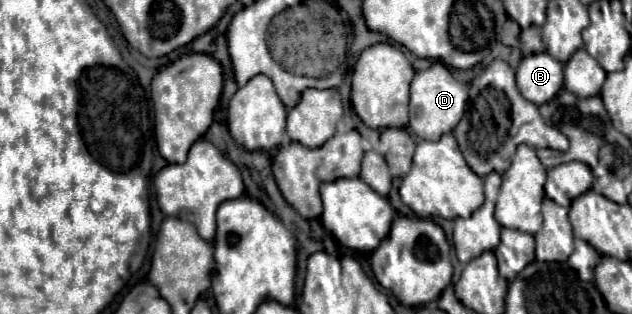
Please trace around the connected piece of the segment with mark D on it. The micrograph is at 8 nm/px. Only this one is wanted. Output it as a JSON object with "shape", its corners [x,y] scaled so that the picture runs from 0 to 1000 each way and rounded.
{"shape":[[[688,197],[682,217],[660,229],[650,261],[647,414],[669,446],[688,452],[726,395],[729,369],[736,363],[736,338],[739,338],[739,274],[723,261],[698,197]]]}

